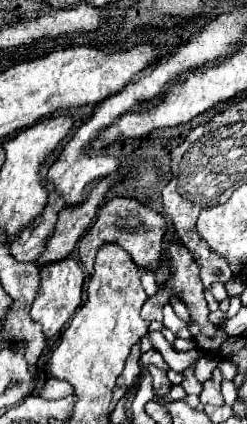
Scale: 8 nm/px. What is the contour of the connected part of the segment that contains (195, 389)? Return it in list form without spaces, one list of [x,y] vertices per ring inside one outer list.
[[[195,365],[183,371],[184,380],[181,383],[181,386],[184,388],[187,395],[200,395],[202,392],[202,383],[195,378],[194,369]]]

